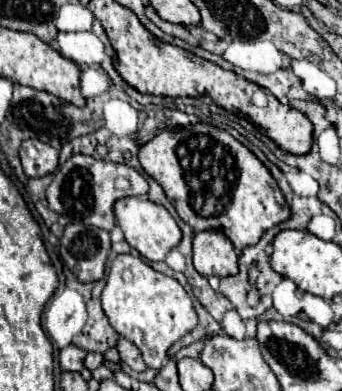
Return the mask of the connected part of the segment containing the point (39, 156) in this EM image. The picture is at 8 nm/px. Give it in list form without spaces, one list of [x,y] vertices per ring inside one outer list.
[[[36,138],[26,140],[20,148],[20,160],[26,176],[46,176],[58,168],[58,150]]]

